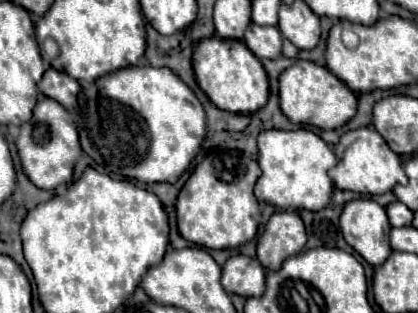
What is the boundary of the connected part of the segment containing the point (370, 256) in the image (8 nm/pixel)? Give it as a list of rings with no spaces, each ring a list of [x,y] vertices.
[[[358,198],[346,202],[342,216],[340,216],[340,230],[344,234],[344,240],[372,266],[380,266],[392,252],[388,244],[388,232],[390,232],[390,222],[386,216],[386,210],[376,204],[374,200],[368,198]]]

